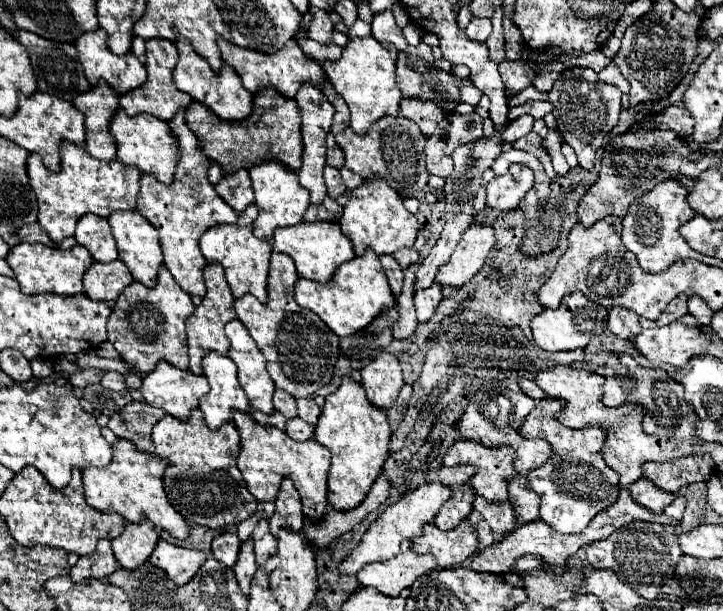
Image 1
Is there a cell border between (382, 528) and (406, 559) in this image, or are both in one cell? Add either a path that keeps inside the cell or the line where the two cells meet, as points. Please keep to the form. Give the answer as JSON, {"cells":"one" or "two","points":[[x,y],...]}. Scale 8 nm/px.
{"cells":"two","points":[[357,575],[357,572],[365,564],[394,558],[399,553],[401,544],[406,539],[412,539]]}

